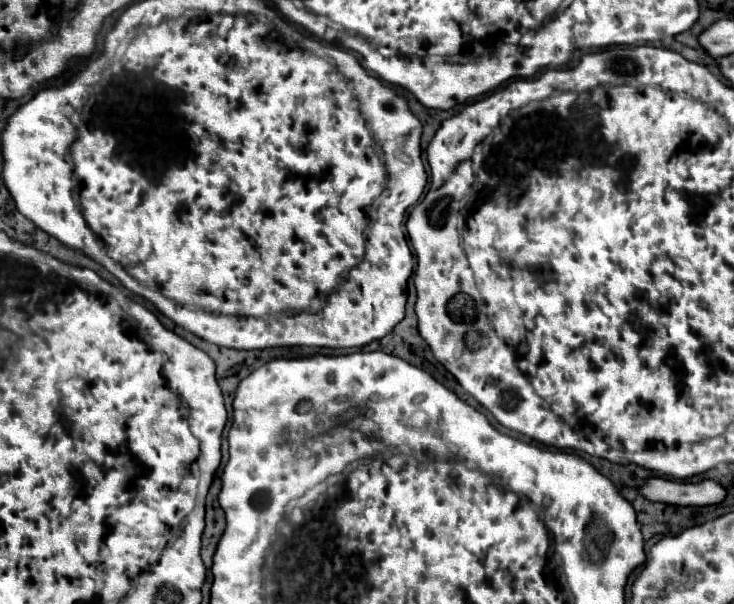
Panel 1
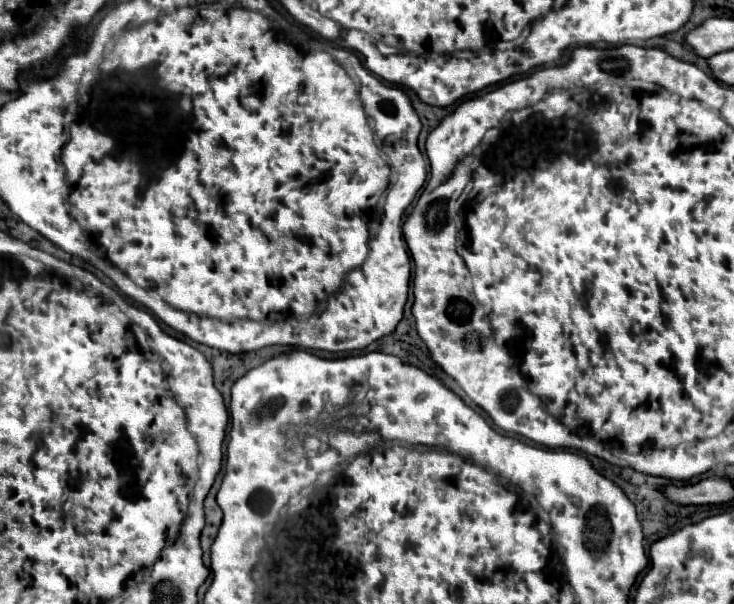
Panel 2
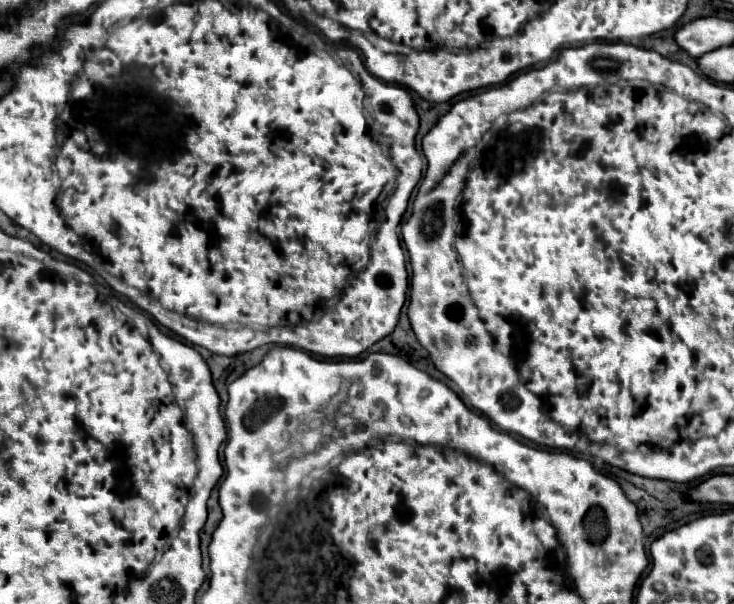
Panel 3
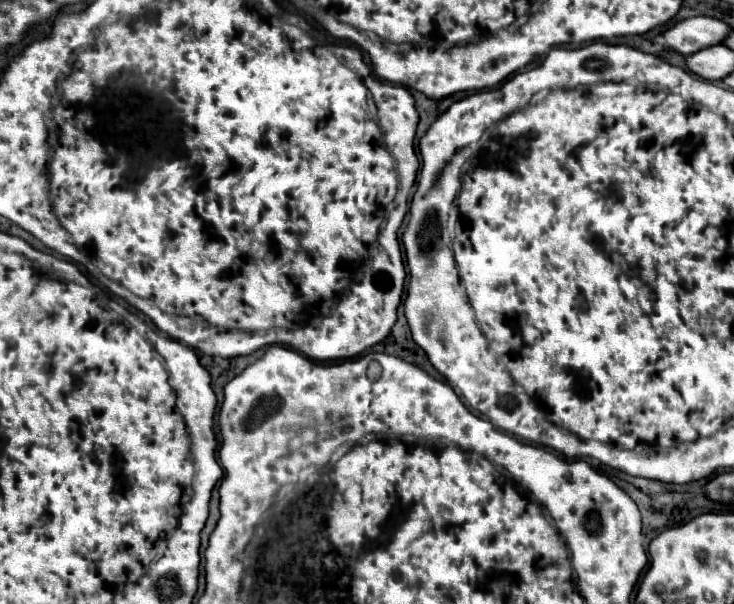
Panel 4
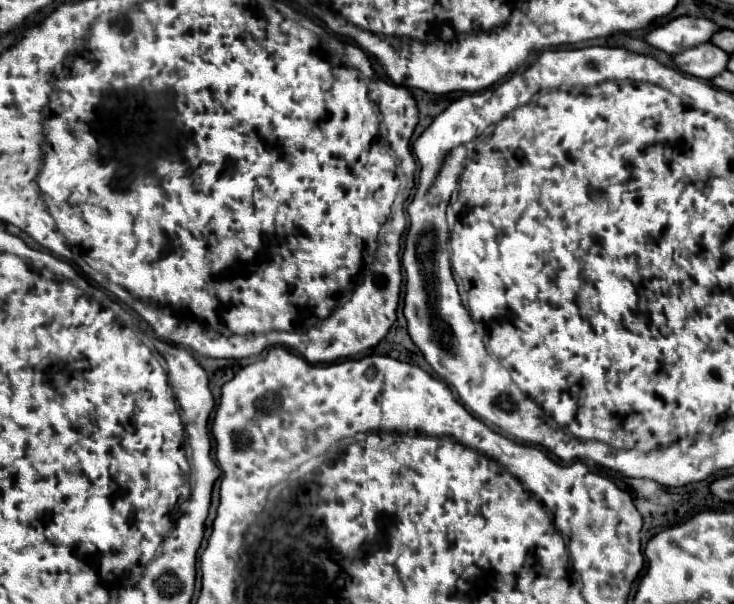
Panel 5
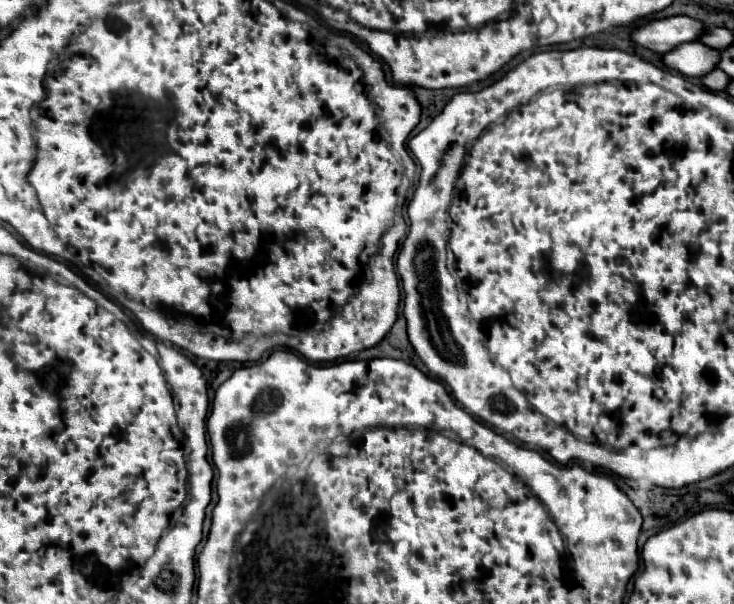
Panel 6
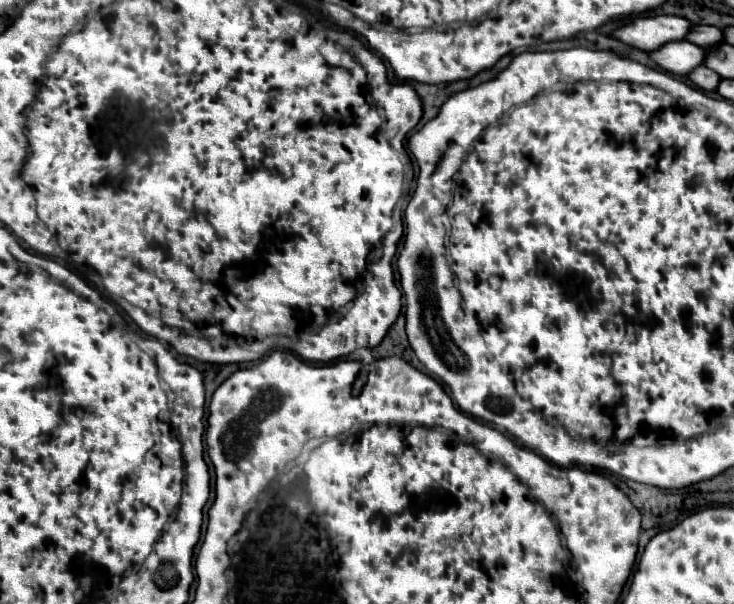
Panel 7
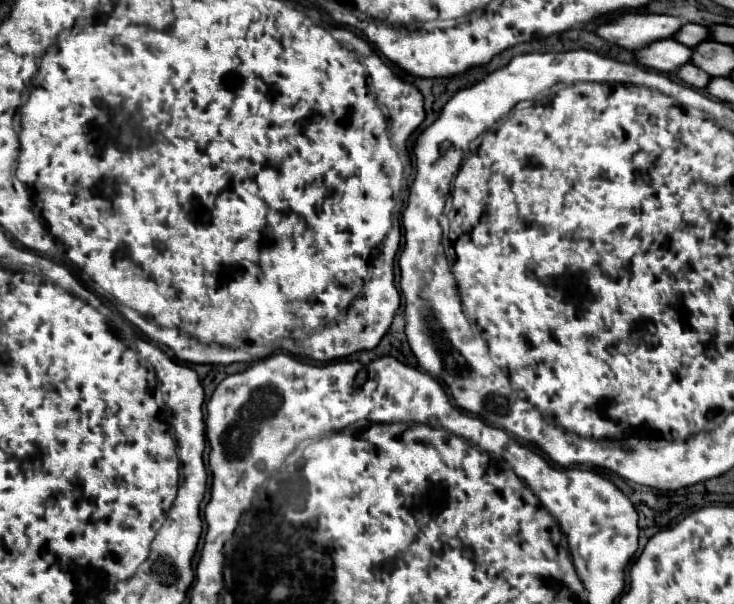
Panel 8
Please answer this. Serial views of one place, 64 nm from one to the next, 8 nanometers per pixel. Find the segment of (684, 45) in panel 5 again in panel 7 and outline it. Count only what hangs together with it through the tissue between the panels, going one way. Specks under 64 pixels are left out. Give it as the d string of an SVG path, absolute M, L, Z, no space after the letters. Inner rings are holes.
M642 16L634 18L630 24L618 28L614 38L628 46L654 52L668 42L678 42L686 38L694 24L682 16Z

